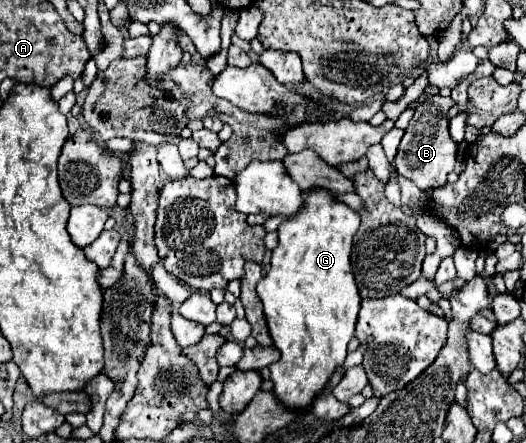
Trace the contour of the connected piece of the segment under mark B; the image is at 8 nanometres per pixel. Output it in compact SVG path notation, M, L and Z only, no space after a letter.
M434 95L430 101L422 103L402 137L402 143L398 147L398 153L394 157L394 167L402 177L408 177L416 187L420 189L436 189L446 185L448 173L454 169L456 161L456 143L450 139L448 133L448 111L454 107L452 97L440 97Z

